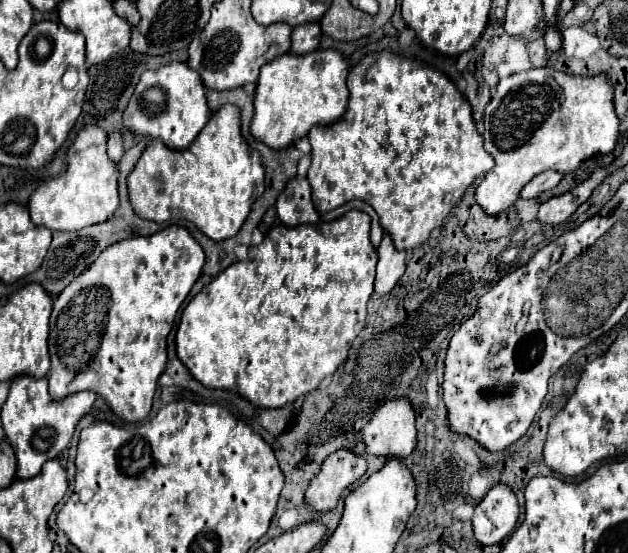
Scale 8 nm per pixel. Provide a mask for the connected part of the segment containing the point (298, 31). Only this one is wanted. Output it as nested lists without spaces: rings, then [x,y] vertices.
[[[318,23],[294,27],[290,53],[294,53],[294,55],[304,55],[304,53],[316,51],[318,45],[320,45],[320,37],[322,37],[322,29],[318,27]]]

